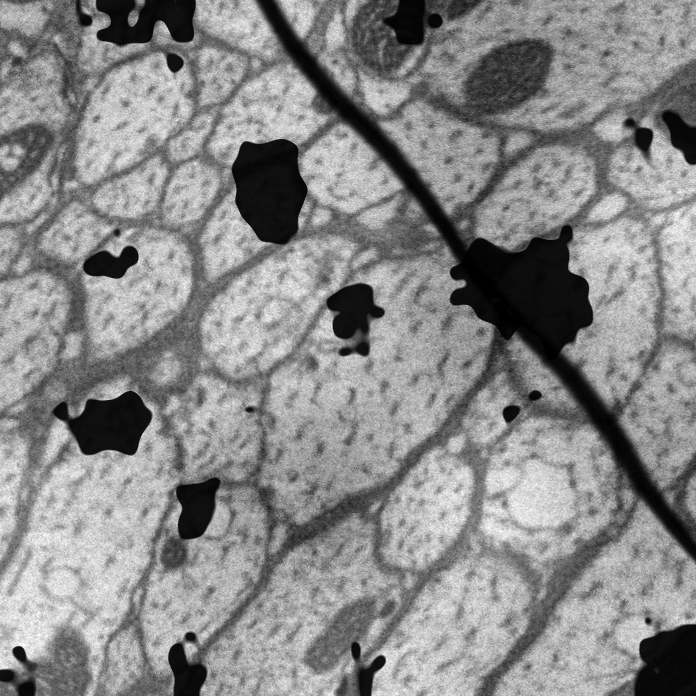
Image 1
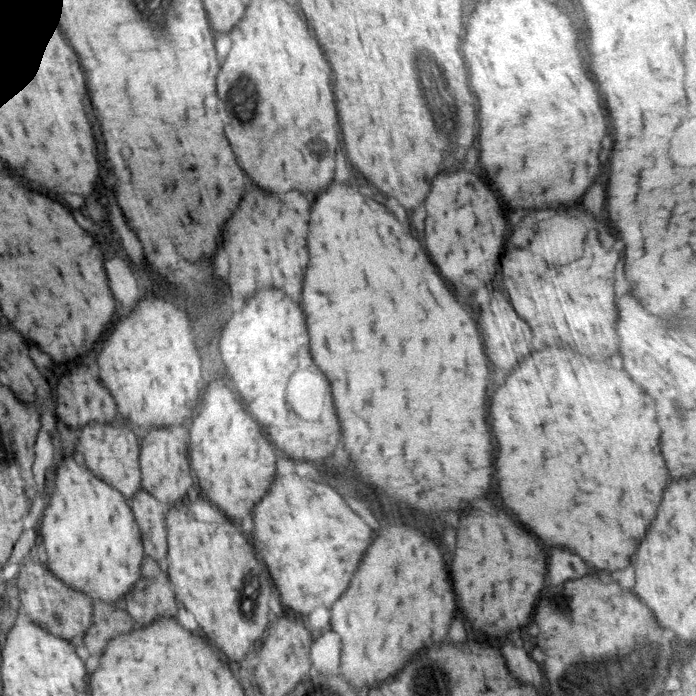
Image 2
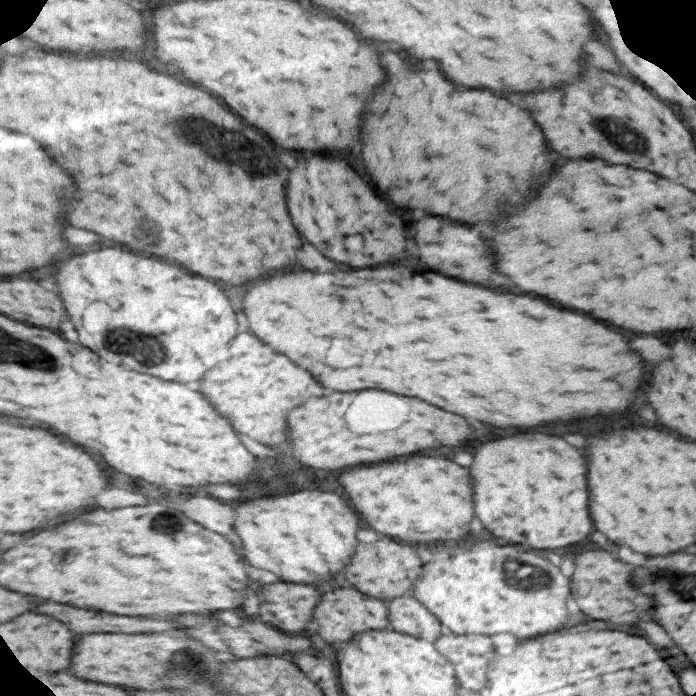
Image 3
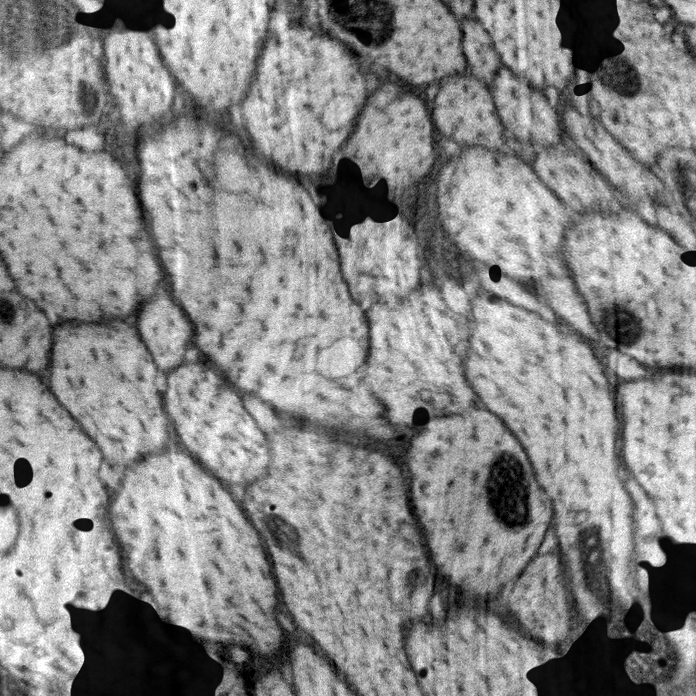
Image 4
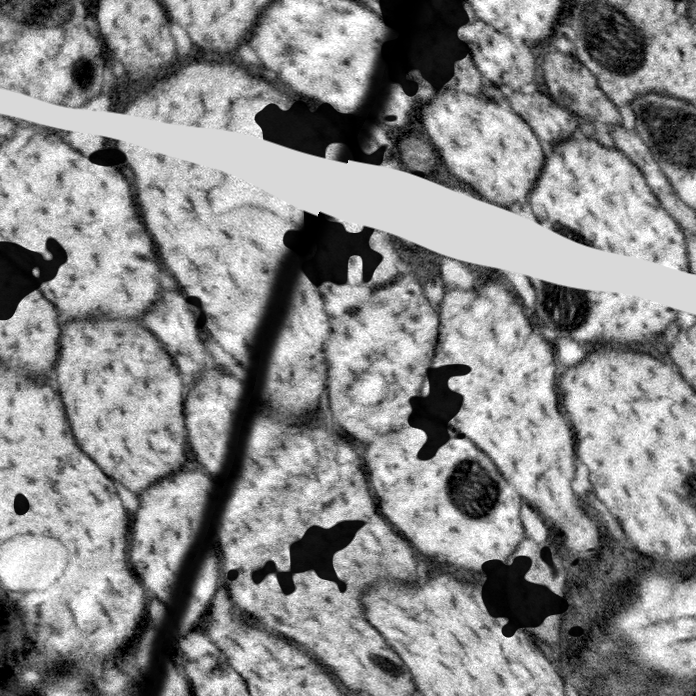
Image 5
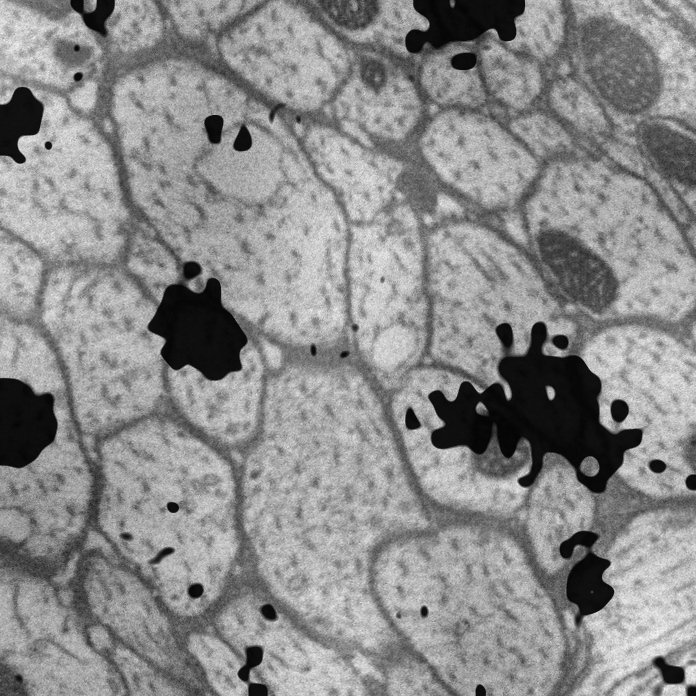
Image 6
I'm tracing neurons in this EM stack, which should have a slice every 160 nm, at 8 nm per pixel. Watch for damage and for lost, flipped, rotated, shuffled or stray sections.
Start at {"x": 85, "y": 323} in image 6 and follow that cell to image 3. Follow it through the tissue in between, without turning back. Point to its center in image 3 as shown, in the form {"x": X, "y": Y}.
{"x": 472, "y": 156}

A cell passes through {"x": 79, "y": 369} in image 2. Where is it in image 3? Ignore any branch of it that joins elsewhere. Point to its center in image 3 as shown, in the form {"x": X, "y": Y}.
{"x": 287, "y": 606}

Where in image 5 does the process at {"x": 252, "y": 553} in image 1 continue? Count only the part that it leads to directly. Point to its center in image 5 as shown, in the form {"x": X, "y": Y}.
{"x": 443, "y": 493}

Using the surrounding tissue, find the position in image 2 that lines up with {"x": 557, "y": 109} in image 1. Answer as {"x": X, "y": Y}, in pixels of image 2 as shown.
{"x": 479, "y": 638}

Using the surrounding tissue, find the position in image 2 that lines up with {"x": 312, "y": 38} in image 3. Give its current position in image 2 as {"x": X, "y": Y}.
{"x": 581, "y": 161}

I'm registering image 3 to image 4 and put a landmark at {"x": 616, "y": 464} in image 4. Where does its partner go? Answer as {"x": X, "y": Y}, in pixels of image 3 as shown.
{"x": 88, "y": 432}

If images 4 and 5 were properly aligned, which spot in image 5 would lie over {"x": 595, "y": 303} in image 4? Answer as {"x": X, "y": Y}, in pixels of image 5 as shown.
{"x": 553, "y": 305}

